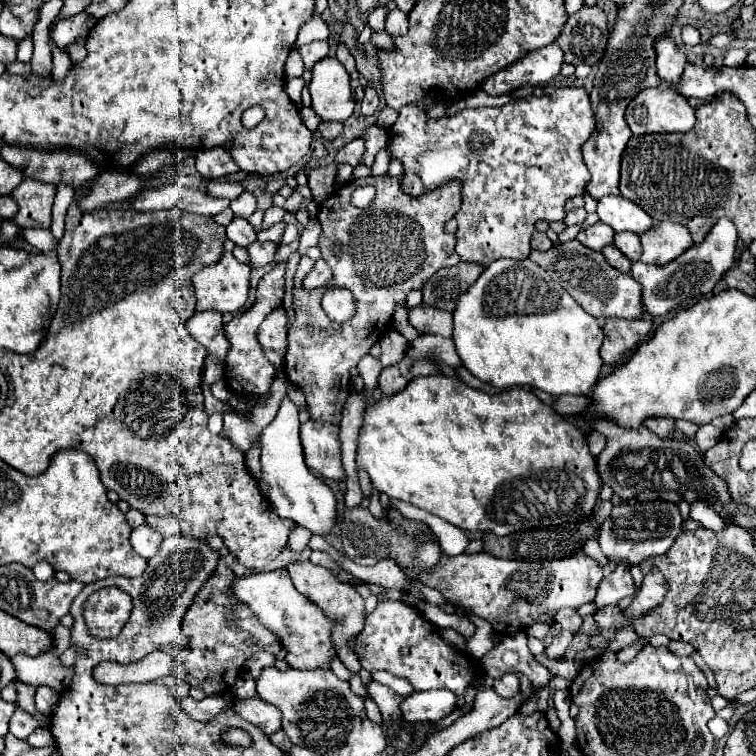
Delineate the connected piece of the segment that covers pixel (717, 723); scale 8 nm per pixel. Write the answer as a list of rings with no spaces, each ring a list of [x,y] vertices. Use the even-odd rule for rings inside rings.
[[[713,717],[711,721],[709,721],[709,729],[711,729],[711,733],[717,737],[717,739],[721,739],[725,733],[727,733],[727,729],[729,729],[729,725],[727,725],[727,721],[725,719],[719,719],[719,717]]]

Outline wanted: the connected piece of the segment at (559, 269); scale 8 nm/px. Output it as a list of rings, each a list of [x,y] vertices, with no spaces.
[[[577,239],[567,241],[559,247],[551,247],[549,251],[531,251],[529,259],[537,265],[541,265],[553,281],[557,281],[575,301],[593,317],[597,319],[609,319],[609,317],[619,317],[619,319],[637,319],[643,317],[643,305],[641,305],[641,287],[637,281],[633,281],[631,275],[619,273],[613,269],[603,253],[597,253],[593,249],[585,249]]]

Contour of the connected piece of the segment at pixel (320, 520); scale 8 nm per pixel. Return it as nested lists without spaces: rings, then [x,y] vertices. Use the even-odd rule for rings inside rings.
[[[285,397],[279,413],[275,419],[261,431],[261,483],[269,487],[269,501],[275,513],[283,519],[295,521],[299,527],[309,529],[315,535],[327,535],[335,523],[335,495],[333,491],[315,477],[305,461],[303,461],[303,447],[299,441],[299,417],[295,403]]]

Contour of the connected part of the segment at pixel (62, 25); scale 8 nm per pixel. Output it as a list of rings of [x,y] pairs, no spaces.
[[[79,13],[75,17],[69,17],[69,19],[63,19],[57,23],[57,27],[53,29],[53,39],[55,43],[65,49],[67,45],[71,45],[77,37],[83,37],[85,35],[85,19],[87,19],[87,13]]]

